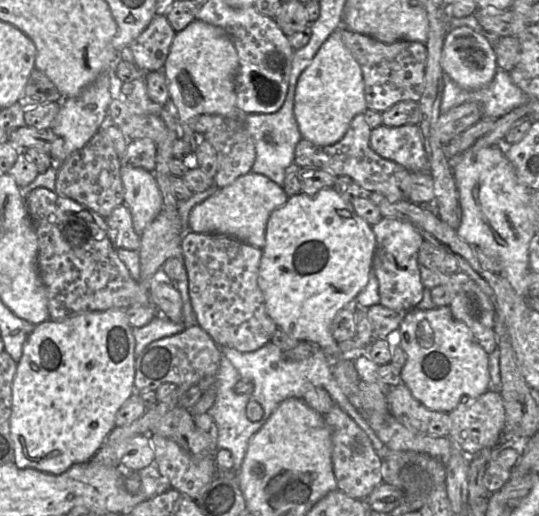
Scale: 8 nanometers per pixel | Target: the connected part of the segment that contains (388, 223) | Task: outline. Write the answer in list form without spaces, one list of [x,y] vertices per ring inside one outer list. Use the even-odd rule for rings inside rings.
[[[383,217],[372,225],[372,229],[376,236],[372,272],[379,282],[380,305],[405,314],[416,308],[424,296],[418,265],[418,254],[424,238],[413,224],[397,218]]]

